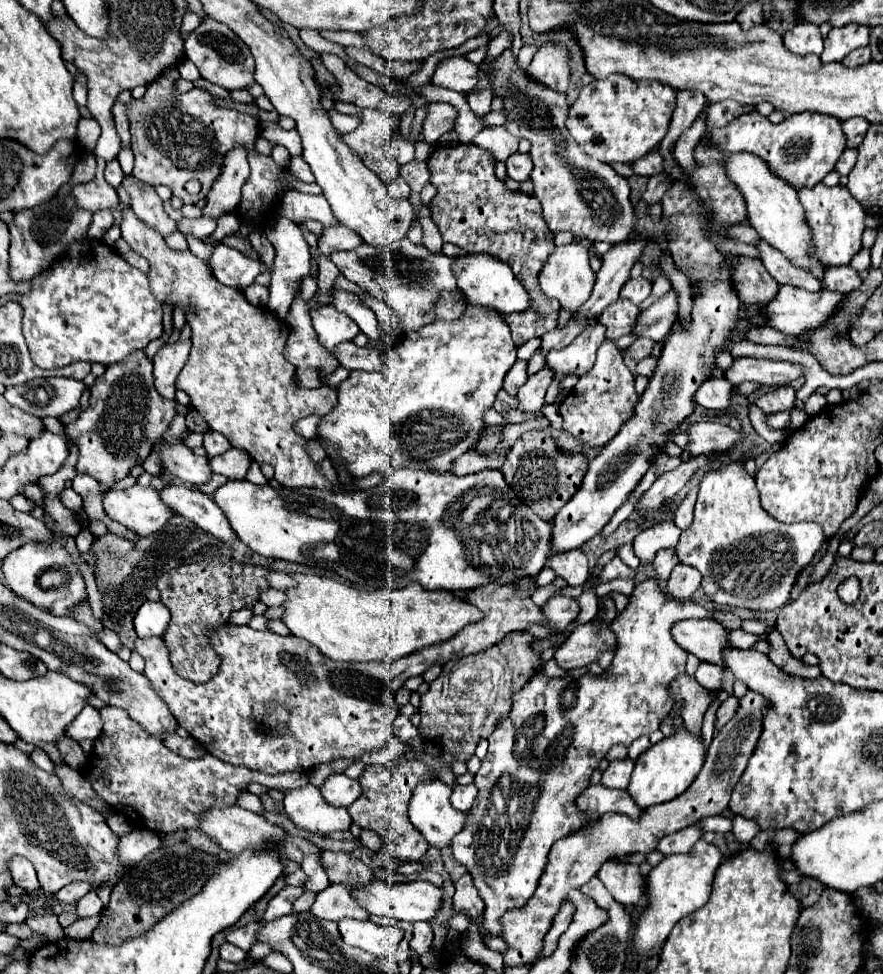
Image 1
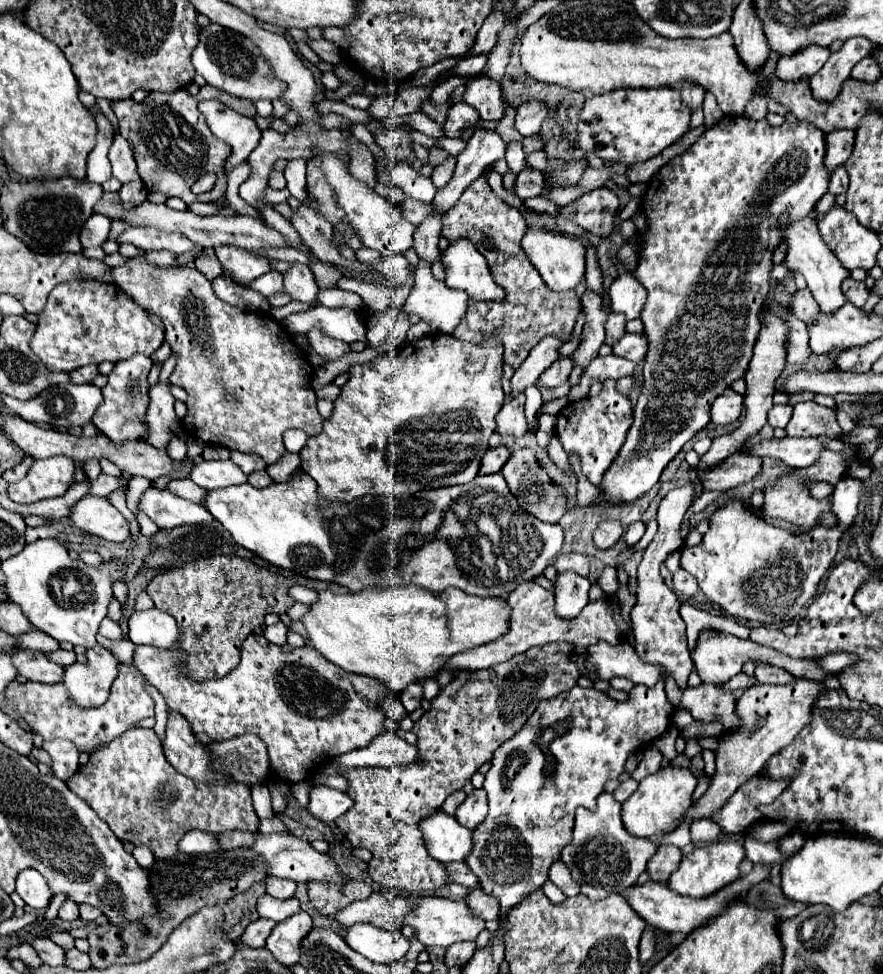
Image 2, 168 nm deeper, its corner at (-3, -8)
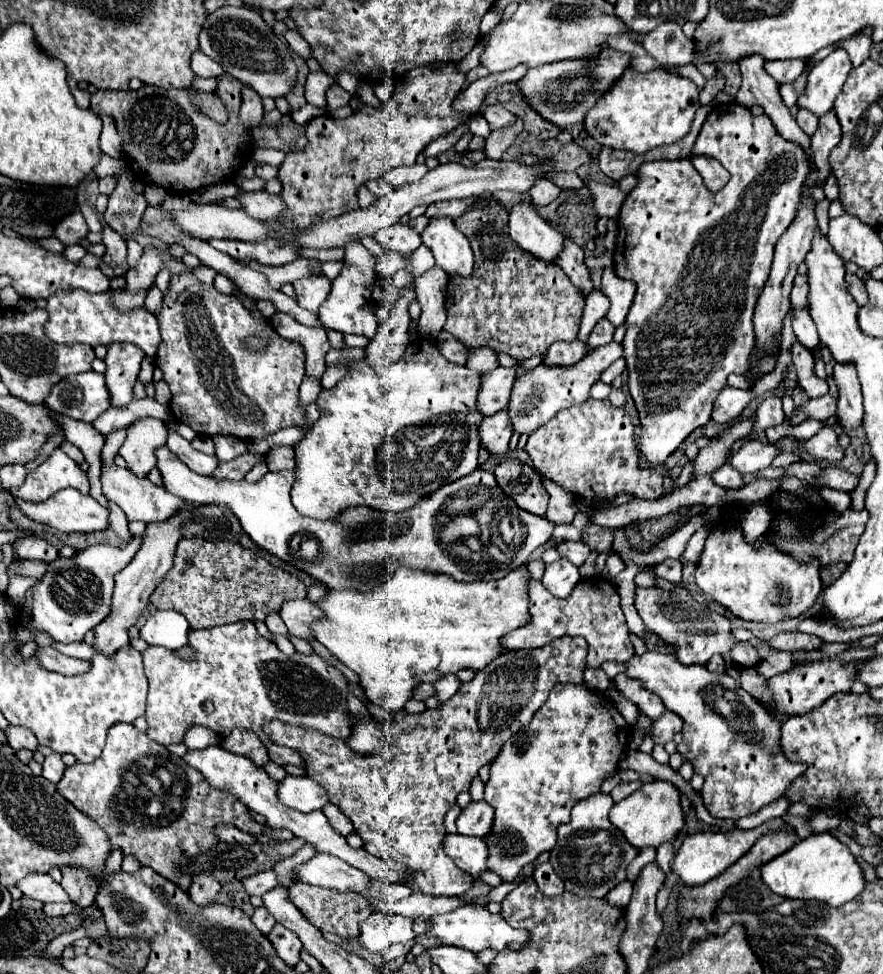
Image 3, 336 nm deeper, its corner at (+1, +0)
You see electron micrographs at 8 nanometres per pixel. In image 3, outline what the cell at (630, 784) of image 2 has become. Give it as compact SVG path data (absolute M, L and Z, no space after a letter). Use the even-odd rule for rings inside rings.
M631 781L631 783L621 783L621 785L617 785L613 791L611 791L611 797L613 797L613 801L615 803L619 803L619 801L623 801L625 797L629 797L631 793L635 793L639 787L641 787L643 783L641 781Z

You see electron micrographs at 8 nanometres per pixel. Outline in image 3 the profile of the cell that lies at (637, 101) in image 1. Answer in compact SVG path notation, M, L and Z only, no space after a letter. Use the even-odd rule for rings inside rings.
M669 71L627 73L587 113L585 125L589 135L601 145L629 149L641 155L653 147L671 145L683 139L691 129L699 105L699 89L691 79Z

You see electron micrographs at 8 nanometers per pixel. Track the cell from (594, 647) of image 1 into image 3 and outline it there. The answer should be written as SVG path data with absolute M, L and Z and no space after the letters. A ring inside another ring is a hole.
M657 651L633 657L625 665L629 677L639 679L663 699L669 711L683 719L683 741L677 751L705 779L701 797L711 817L737 821L757 813L783 797L791 781L805 771L805 763L791 763L781 755L781 723L773 721L769 711L727 673L711 673L703 665L683 665L675 655Z

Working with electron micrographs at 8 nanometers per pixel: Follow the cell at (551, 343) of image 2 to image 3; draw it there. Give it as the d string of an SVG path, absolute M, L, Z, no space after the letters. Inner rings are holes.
M497 367L491 373L481 375L481 387L477 395L477 411L481 417L491 417L507 407L513 381L517 379L517 369Z

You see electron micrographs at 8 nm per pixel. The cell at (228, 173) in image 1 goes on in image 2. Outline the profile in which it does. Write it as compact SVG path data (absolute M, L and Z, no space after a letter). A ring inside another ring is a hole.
M203 101L199 105L199 109L201 109L201 113L205 113L213 135L223 139L225 143L229 143L233 149L233 155L225 163L225 175L229 177L229 173L235 167L243 165L247 161L249 153L257 147L257 143L261 139L261 131L257 127L255 119L243 117L219 101Z

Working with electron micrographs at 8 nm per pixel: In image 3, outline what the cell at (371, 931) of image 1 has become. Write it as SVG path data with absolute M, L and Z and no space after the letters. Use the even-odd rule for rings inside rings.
M371 913L361 923L359 941L365 949L379 953L393 943L409 943L417 935L413 931L413 919L389 913Z

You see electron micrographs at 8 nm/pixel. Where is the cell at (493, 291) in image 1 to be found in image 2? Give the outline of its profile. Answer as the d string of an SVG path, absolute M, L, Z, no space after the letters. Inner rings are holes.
M455 241L441 259L445 265L445 285L451 289L461 289L477 301L505 301L505 289L493 281L485 257L471 241Z

